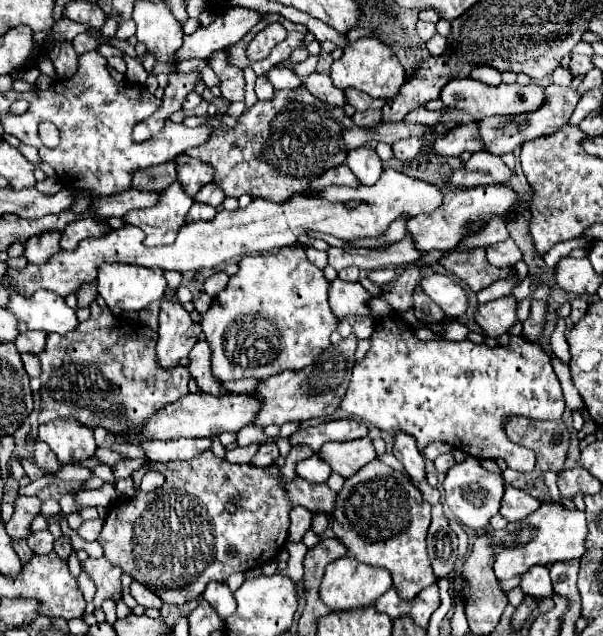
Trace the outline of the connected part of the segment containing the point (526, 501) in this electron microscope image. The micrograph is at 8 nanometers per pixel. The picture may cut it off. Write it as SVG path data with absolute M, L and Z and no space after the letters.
M505 483L505 495L503 495L499 513L507 521L519 521L519 519L531 515L537 509L539 509L539 501L535 497L531 497L529 493L525 493L521 489L515 489L515 487Z

